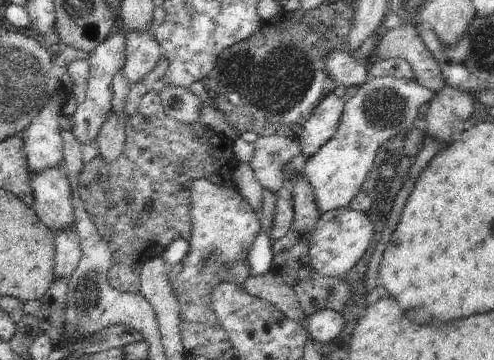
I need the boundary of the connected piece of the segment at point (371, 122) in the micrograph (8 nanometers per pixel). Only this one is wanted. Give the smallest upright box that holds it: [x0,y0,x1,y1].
[304,76,434,215]

